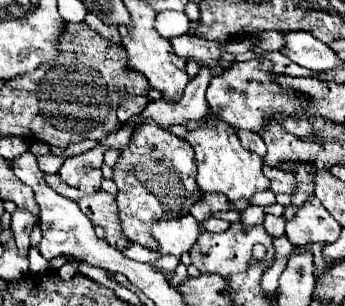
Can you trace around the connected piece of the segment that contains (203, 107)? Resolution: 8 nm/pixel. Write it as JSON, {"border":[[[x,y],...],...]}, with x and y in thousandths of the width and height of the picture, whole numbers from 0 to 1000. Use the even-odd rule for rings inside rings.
{"border":[[[580,222],[574,248],[557,255],[539,281],[539,301],[528,307],[522,333],[493,340],[475,327],[435,327],[394,412],[412,412],[423,392],[446,392],[458,412],[481,425],[499,405],[539,405],[551,392],[597,386],[609,366],[609,346],[597,333],[597,288],[609,275],[609,255],[614,229]]]}

